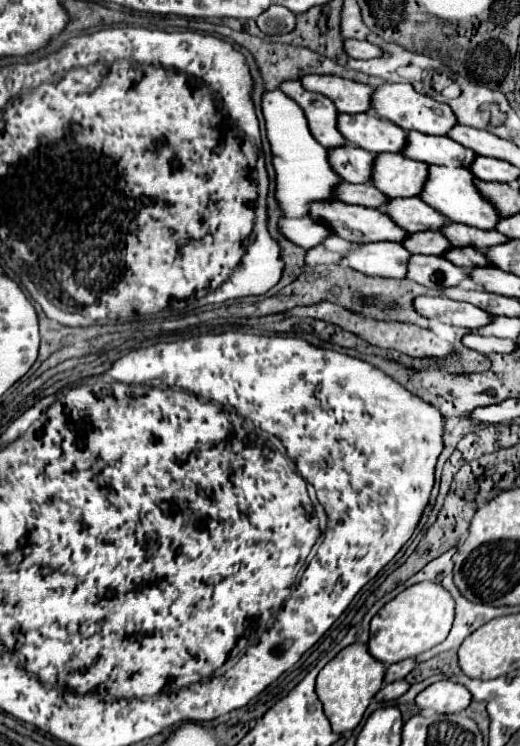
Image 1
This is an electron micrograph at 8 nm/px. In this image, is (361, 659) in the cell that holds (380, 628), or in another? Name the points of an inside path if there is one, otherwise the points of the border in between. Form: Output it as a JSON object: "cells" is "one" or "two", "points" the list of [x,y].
{"cells":"two","points":[[368,644],[371,656],[373,656],[373,658],[376,658],[377,660],[380,660],[386,667]]}

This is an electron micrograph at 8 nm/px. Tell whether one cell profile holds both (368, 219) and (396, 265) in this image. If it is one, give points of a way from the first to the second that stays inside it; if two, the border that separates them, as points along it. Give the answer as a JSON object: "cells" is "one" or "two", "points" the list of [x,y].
{"cells":"two","points":[[358,245],[380,241],[389,241],[397,244],[402,243]]}

